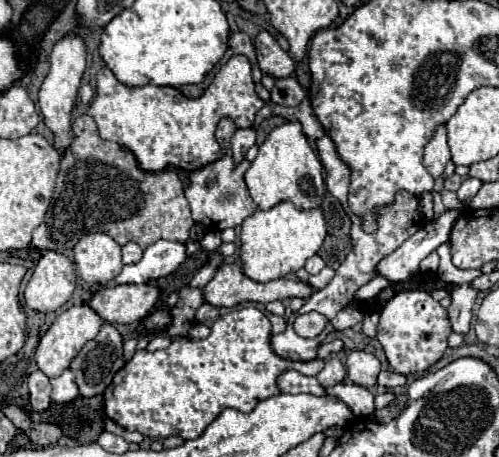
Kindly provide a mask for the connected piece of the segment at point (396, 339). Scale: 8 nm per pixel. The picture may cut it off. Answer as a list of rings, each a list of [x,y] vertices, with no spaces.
[[[424,290],[398,292],[380,312],[378,324],[378,342],[384,348],[384,354],[390,366],[398,374],[422,374],[434,366],[448,348],[448,336],[452,332],[448,312]]]

